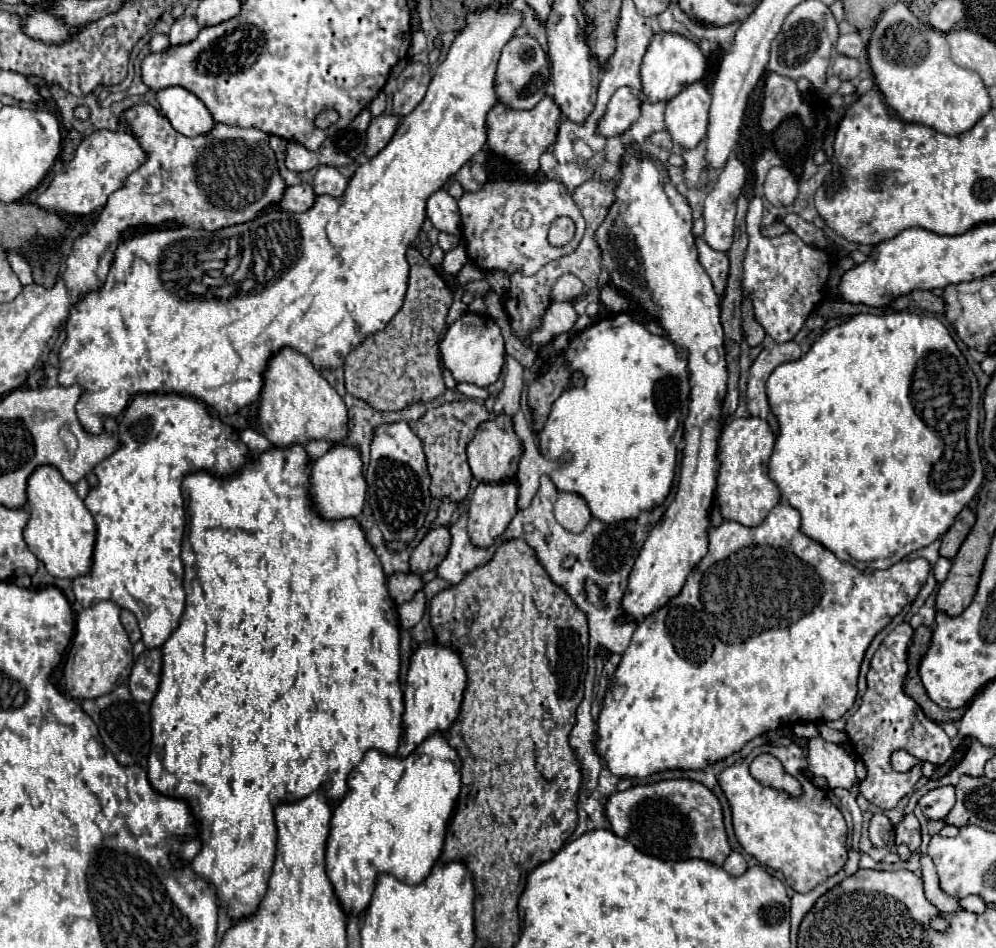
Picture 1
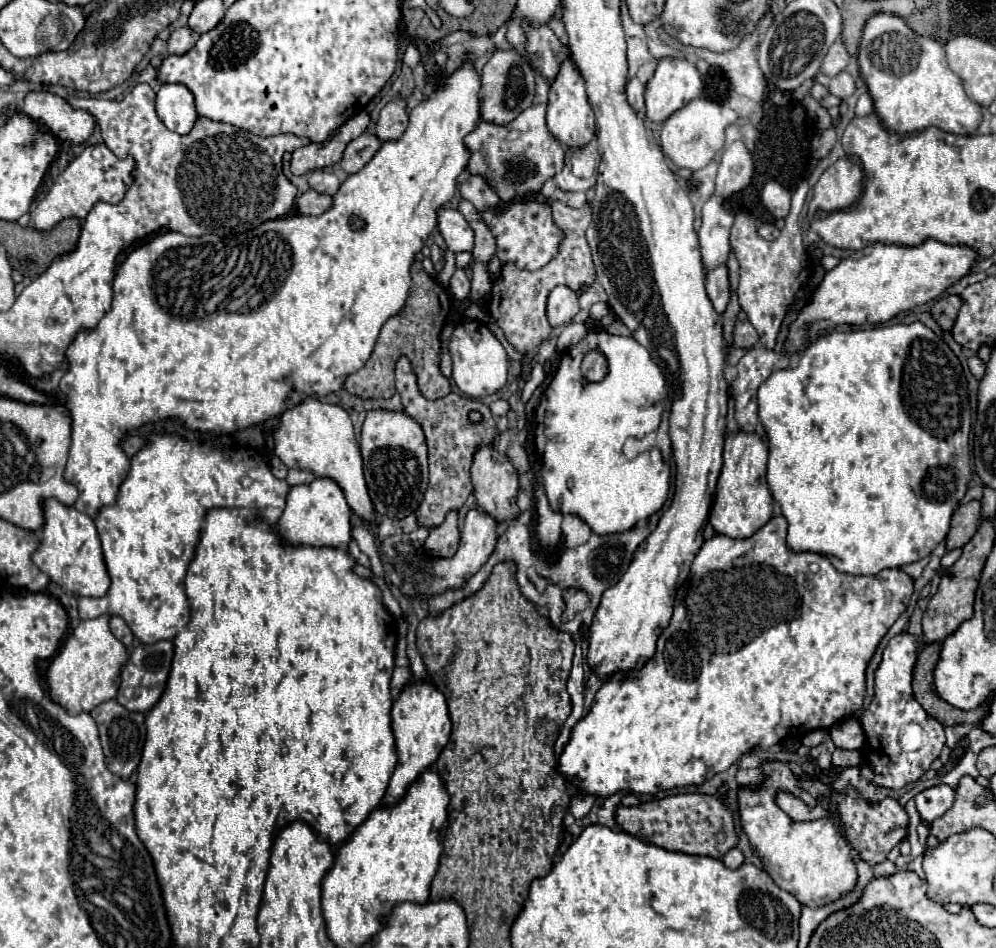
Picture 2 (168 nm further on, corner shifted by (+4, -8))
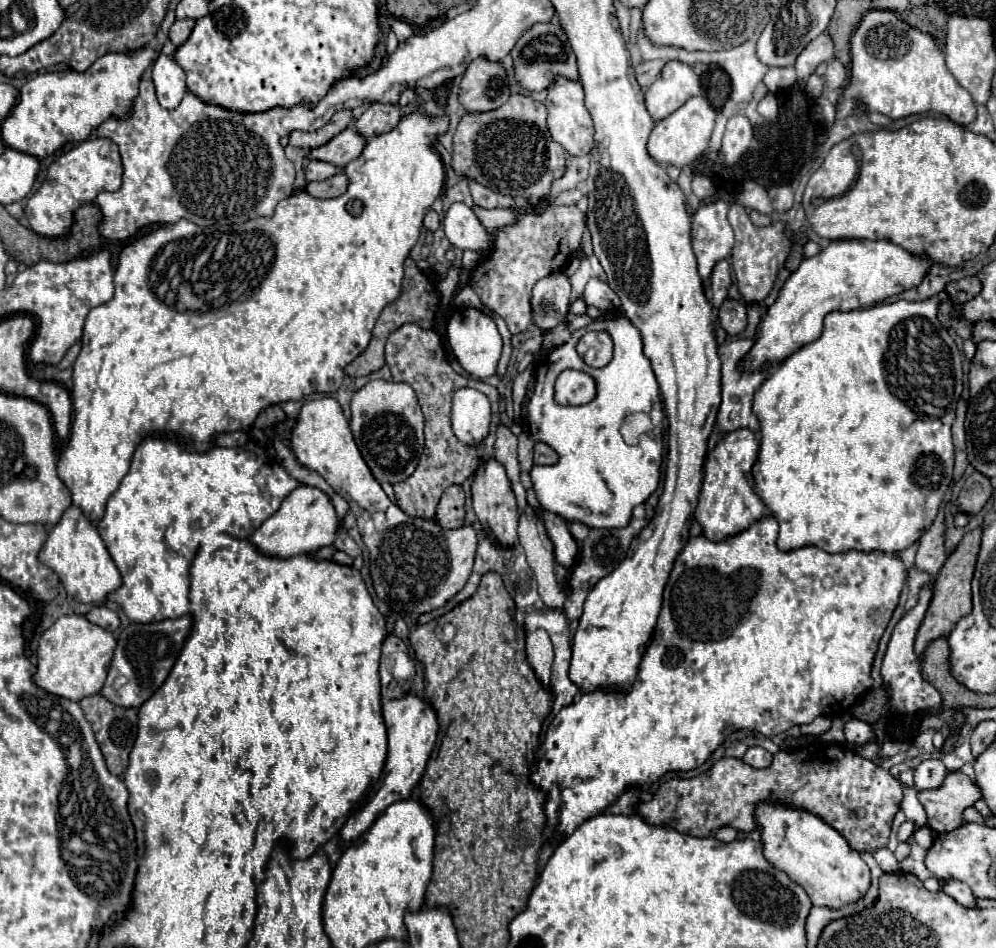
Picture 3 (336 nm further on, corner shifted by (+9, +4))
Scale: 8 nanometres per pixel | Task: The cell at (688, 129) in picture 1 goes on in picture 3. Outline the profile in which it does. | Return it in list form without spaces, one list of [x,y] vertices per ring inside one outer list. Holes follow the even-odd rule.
[[[691,97],[685,105],[681,105],[675,113],[671,113],[667,119],[655,125],[651,131],[647,151],[649,155],[661,165],[675,165],[683,169],[685,165],[691,165],[709,145],[713,127],[715,127],[715,115],[717,111],[711,107],[711,103],[705,97]]]

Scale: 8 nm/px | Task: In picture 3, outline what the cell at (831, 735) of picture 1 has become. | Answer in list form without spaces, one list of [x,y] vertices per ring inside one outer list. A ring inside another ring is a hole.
[[[851,719],[845,725],[845,739],[849,745],[865,745],[865,743],[877,743],[875,731],[869,723],[859,721],[859,719]]]

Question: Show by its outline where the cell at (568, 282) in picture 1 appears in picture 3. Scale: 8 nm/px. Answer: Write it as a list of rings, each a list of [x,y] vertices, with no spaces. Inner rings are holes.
[[[561,271],[537,281],[531,293],[533,325],[541,331],[547,331],[563,323],[569,313],[569,295],[571,285],[567,275]]]

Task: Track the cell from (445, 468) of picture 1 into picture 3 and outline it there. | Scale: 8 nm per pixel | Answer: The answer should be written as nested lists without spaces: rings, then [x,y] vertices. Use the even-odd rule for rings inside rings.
[[[405,323],[397,331],[393,331],[393,335],[389,335],[387,345],[385,345],[385,357],[387,357],[387,365],[391,367],[393,381],[409,383],[415,389],[419,405],[425,415],[425,455],[421,455],[419,465],[413,475],[409,475],[405,481],[393,485],[395,499],[397,499],[397,505],[405,513],[409,513],[413,517],[423,517],[423,519],[435,519],[435,509],[437,509],[441,493],[455,483],[461,485],[465,479],[469,479],[477,471],[477,467],[483,461],[493,457],[495,429],[499,425],[499,409],[497,407],[499,407],[501,395],[493,385],[485,383],[481,379],[471,381],[471,379],[457,375],[445,359],[439,335],[433,329],[423,329],[415,323]],[[461,387],[479,389],[481,393],[485,393],[489,397],[491,407],[493,407],[491,433],[477,447],[459,443],[451,429],[451,397]]]

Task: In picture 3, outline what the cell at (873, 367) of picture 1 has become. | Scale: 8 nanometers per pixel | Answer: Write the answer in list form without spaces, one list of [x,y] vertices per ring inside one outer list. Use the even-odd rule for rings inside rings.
[[[939,291],[937,295],[923,301],[907,301],[899,299],[895,303],[877,303],[869,309],[853,309],[853,311],[831,311],[825,317],[823,333],[817,341],[801,347],[797,353],[787,357],[769,379],[759,387],[753,401],[753,413],[759,419],[760,447],[757,461],[751,469],[755,493],[769,507],[771,515],[779,523],[779,551],[793,551],[799,547],[815,545],[827,553],[845,553],[851,549],[857,551],[885,551],[897,553],[919,541],[919,537],[931,527],[939,505],[943,501],[945,491],[951,485],[953,475],[953,439],[951,439],[951,423],[955,419],[955,405],[961,397],[963,389],[963,371],[961,371],[961,353],[947,333],[947,329],[937,319],[937,309],[949,295]]]

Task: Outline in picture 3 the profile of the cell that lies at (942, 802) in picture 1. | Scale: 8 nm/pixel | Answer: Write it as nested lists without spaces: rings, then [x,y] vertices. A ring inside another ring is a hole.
[[[925,759],[917,769],[915,769],[915,787],[925,789],[925,787],[939,787],[947,775],[945,765],[939,759]]]

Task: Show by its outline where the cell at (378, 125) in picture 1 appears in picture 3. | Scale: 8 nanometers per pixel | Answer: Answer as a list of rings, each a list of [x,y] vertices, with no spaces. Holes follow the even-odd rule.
[[[345,129],[341,131],[337,137],[333,137],[329,143],[311,149],[307,153],[307,159],[319,159],[319,161],[327,161],[335,167],[345,167],[349,161],[357,159],[365,147],[365,139],[361,135],[357,135],[355,129]]]

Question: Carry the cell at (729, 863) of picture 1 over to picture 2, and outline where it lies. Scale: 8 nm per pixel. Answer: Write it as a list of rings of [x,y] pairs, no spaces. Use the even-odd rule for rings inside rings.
[[[734,847],[734,849],[730,849],[730,851],[724,855],[722,863],[724,863],[728,869],[738,869],[738,867],[744,863],[744,855],[742,855],[742,851],[740,851],[738,847]]]

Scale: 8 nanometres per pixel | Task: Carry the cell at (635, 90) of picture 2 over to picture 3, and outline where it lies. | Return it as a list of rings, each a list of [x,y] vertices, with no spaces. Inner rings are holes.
[[[657,59],[657,61],[647,61],[647,63],[641,63],[635,67],[635,75],[637,75],[637,81],[641,83],[641,87],[649,87],[663,71],[665,67],[665,59]]]

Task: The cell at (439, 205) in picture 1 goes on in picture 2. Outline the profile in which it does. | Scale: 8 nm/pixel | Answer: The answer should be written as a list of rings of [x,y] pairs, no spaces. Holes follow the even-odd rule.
[[[442,207],[438,209],[438,231],[444,237],[450,251],[472,251],[474,231],[458,209]]]

